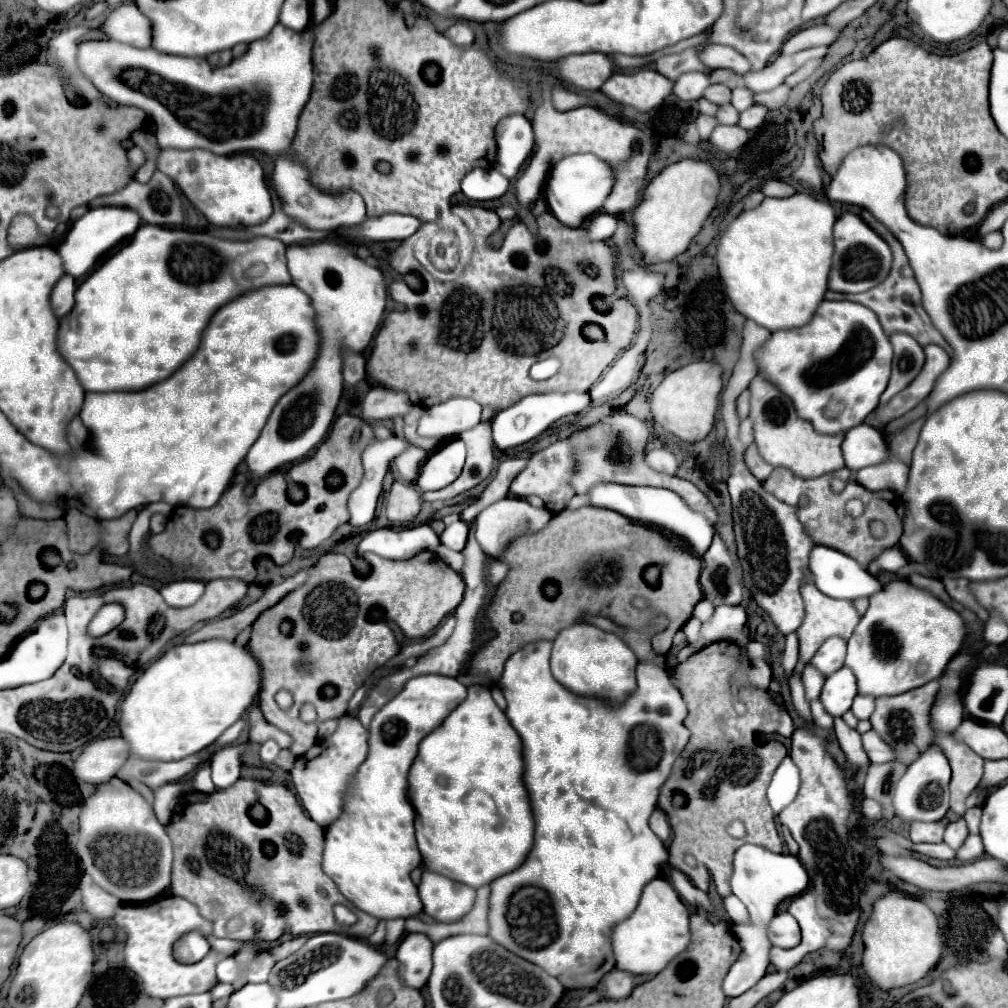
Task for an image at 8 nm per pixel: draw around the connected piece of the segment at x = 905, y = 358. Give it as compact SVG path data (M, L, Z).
M906 333L890 335L894 345L894 361L892 361L892 377L886 391L880 397L880 405L888 403L896 393L906 389L914 377L924 367L924 349Z

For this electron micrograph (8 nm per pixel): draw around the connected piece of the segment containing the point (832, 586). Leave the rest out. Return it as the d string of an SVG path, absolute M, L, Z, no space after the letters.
M824 545L812 549L810 571L816 577L816 587L835 599L855 600L858 594L865 597L882 589L880 581L862 569L858 561Z

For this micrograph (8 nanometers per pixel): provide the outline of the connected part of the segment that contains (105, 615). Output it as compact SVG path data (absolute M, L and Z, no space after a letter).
M108 603L94 615L94 619L88 625L88 633L92 637L100 637L100 635L116 629L116 625L120 625L120 621L124 621L124 607L116 605L116 603Z

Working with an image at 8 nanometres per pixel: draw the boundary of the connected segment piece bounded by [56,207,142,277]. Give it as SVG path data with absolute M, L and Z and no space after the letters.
M96 207L96 209L88 209L88 213L84 217L80 217L68 231L68 237L56 247L56 251L60 253L60 257L64 259L64 271L72 277L82 277L86 275L94 263L98 261L98 257L102 253L106 253L108 249L112 249L116 243L120 243L126 237L132 237L136 233L136 229L140 227L140 215L132 209L124 209L124 207Z

